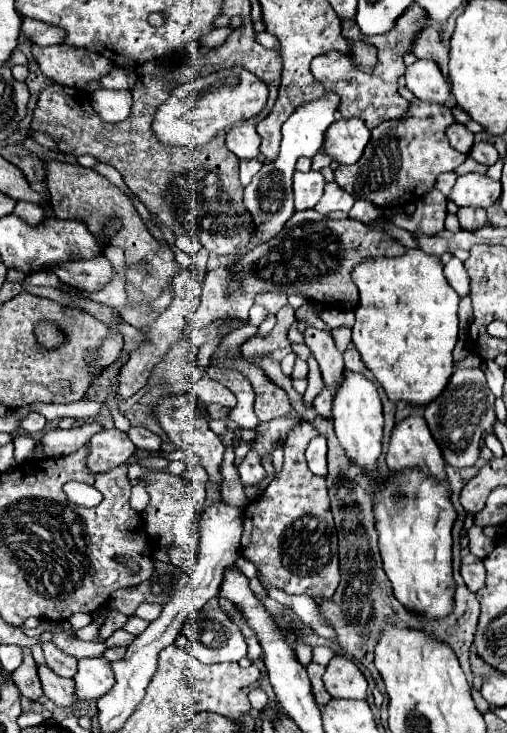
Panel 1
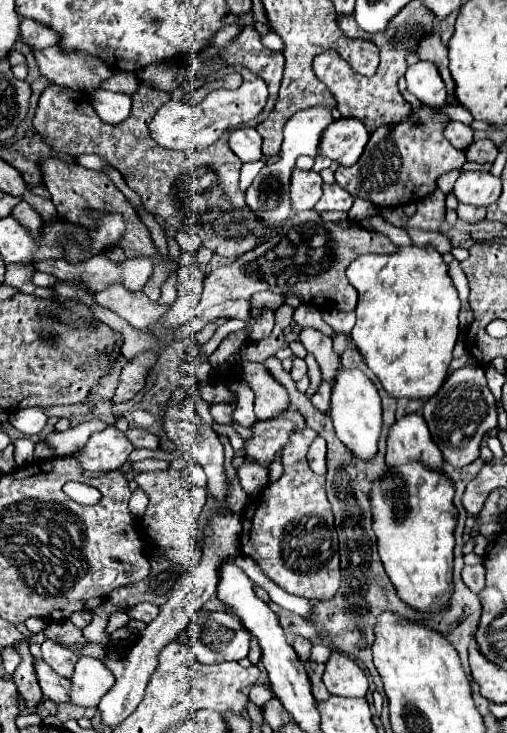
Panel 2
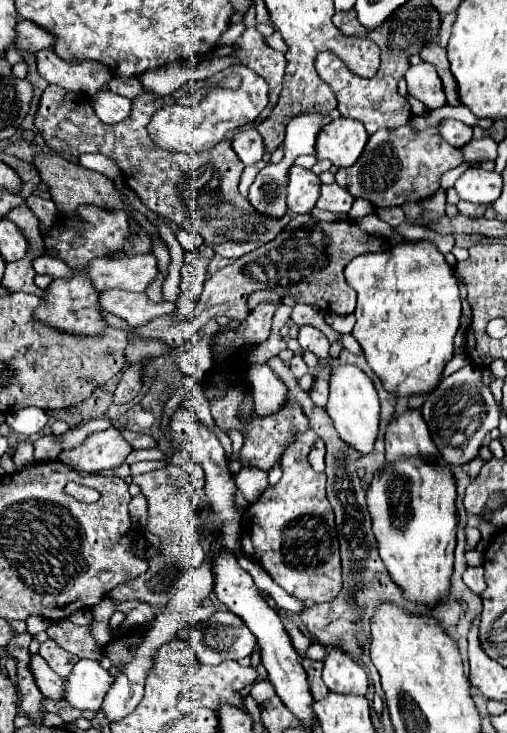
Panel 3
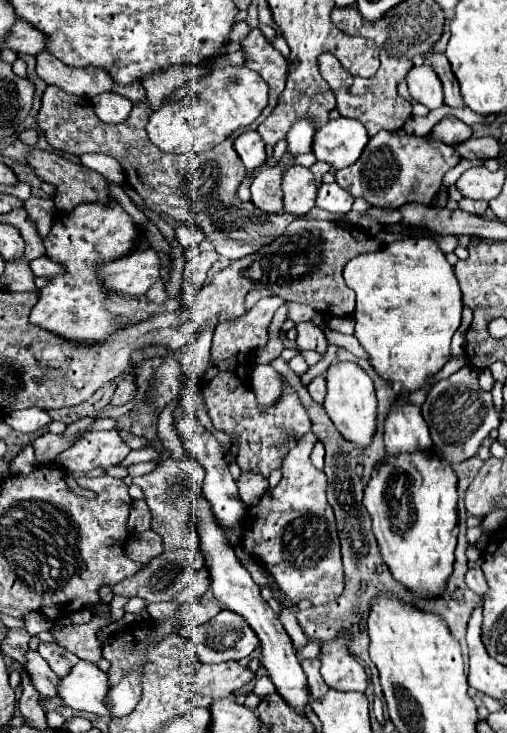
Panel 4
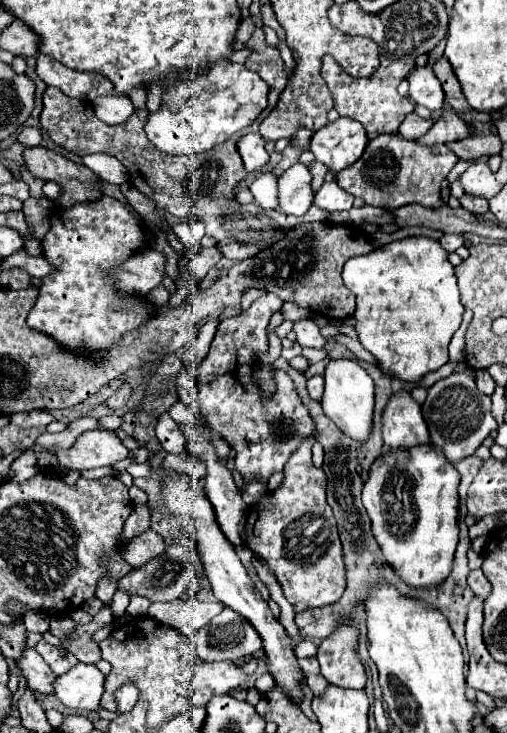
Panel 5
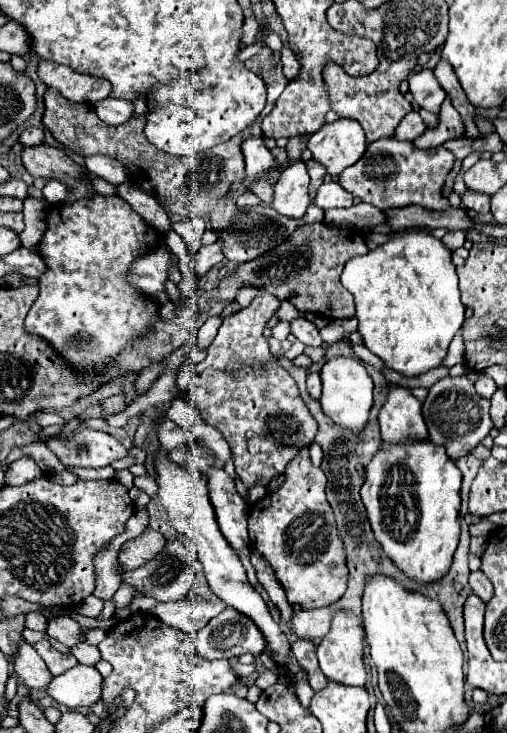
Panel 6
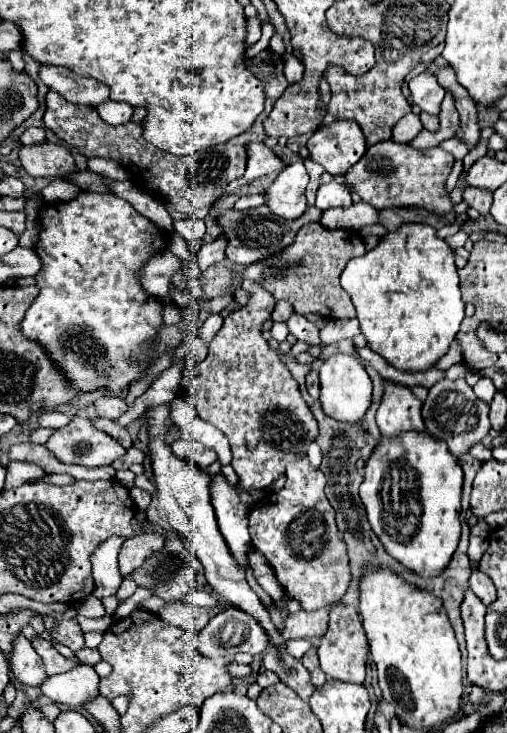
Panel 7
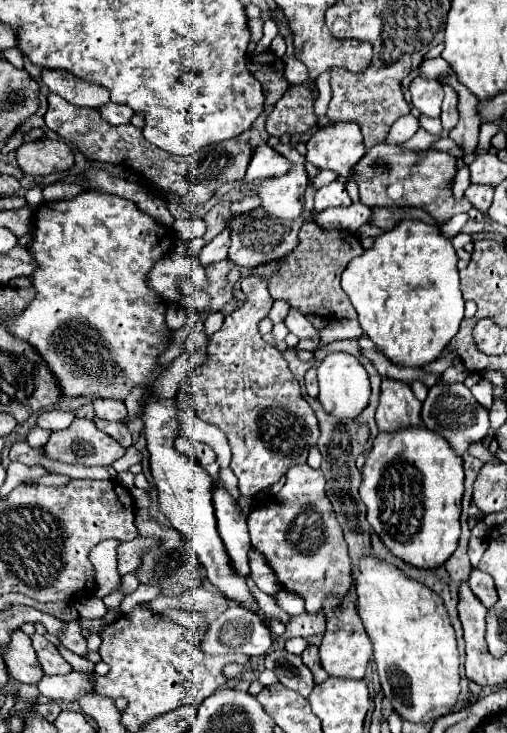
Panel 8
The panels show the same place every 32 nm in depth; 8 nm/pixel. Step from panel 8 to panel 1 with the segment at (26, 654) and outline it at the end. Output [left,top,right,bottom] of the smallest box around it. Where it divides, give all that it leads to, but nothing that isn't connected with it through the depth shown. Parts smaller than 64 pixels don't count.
[38,664,76,706]

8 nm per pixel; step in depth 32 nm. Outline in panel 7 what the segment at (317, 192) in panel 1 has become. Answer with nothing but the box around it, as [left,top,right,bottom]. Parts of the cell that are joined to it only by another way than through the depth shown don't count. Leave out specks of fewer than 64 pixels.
[264,162,308,220]

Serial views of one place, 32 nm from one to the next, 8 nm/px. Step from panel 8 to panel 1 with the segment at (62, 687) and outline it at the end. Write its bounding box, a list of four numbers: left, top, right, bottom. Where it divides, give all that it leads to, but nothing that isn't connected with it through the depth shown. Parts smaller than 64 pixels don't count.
[74,658,114,702]

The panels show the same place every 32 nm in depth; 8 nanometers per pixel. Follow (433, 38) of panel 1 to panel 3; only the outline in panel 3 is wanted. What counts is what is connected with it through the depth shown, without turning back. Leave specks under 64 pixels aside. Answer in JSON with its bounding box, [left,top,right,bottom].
[420,40,460,106]

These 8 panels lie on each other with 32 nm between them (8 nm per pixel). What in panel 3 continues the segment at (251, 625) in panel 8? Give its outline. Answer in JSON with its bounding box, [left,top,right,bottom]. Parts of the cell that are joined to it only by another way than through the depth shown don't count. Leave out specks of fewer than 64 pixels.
[190,610,258,664]

